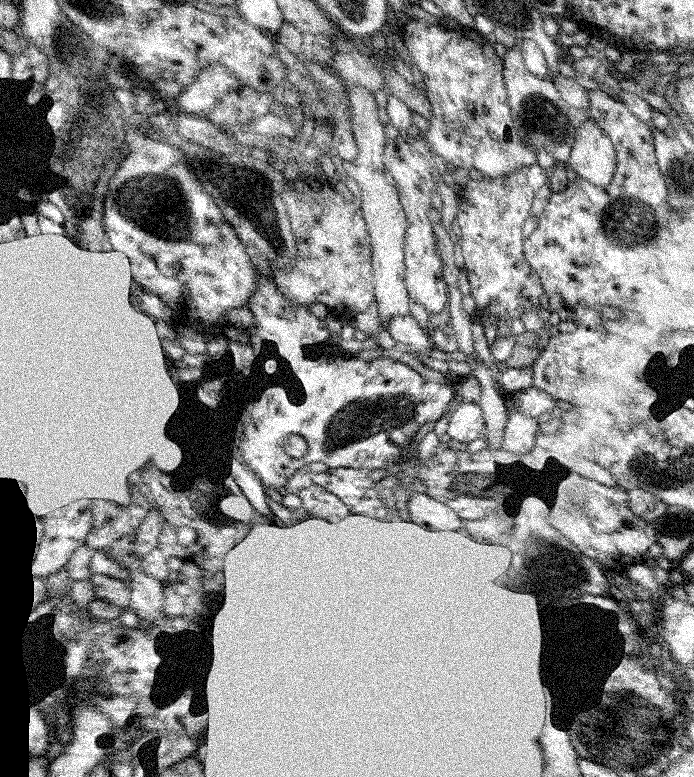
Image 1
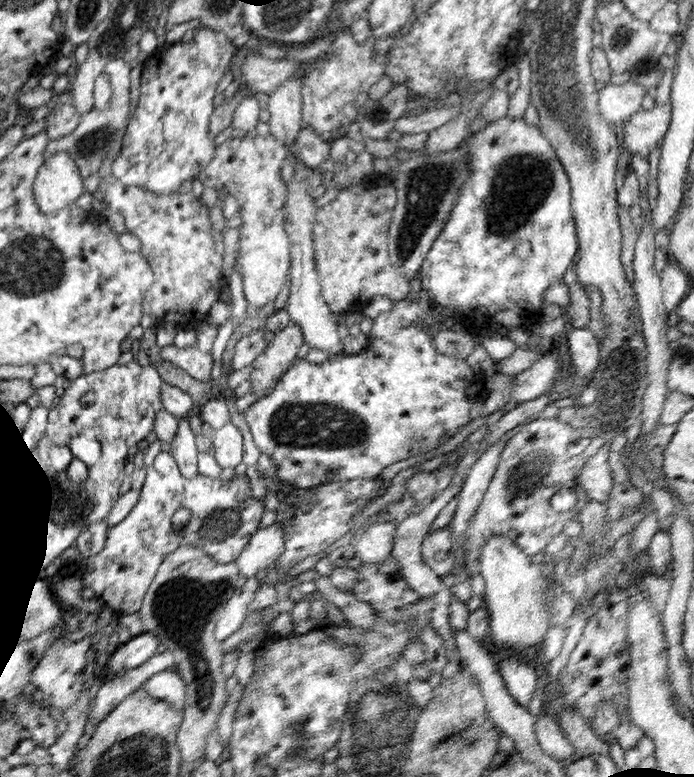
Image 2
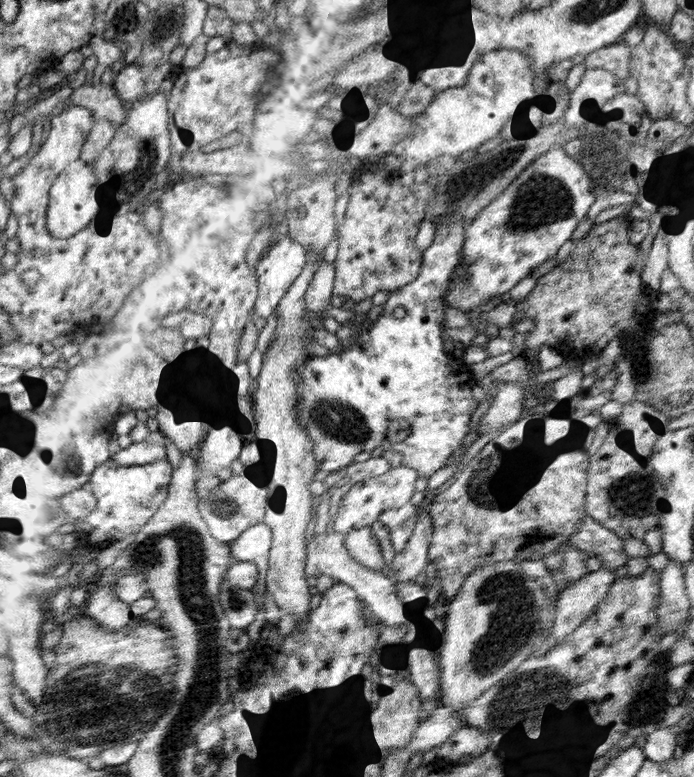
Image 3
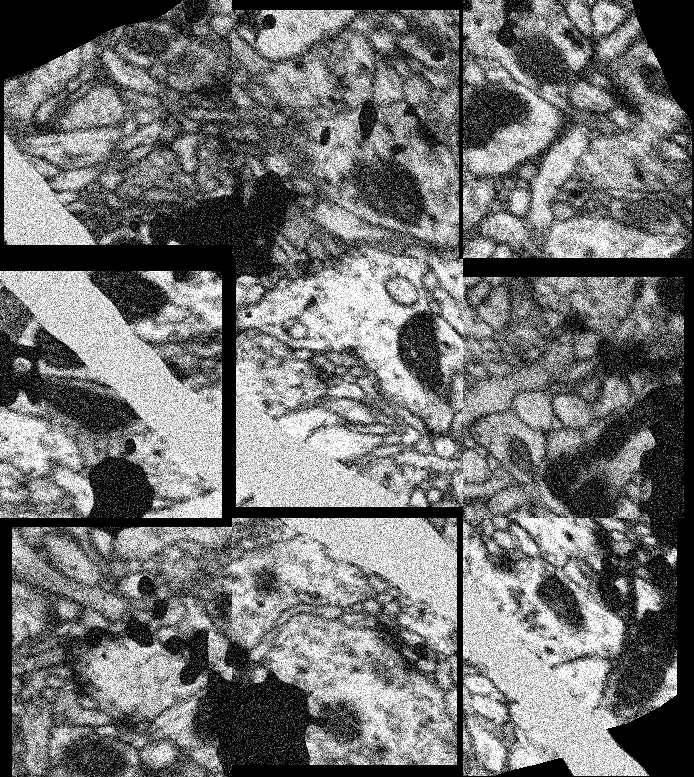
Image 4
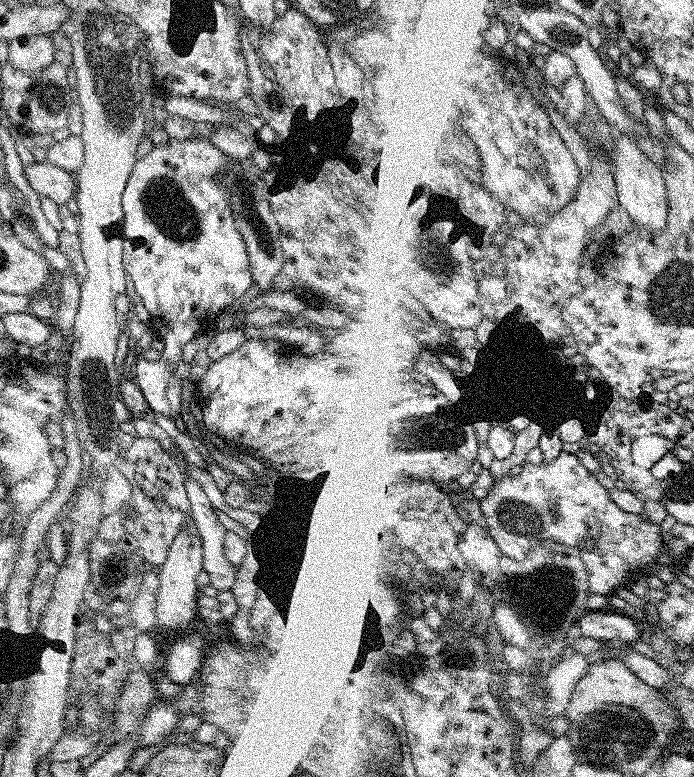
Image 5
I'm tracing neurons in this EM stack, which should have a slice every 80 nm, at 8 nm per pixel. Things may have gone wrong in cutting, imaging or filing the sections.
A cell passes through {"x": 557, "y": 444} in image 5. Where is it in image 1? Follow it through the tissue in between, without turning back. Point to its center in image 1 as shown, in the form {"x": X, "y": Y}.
{"x": 520, "y": 429}

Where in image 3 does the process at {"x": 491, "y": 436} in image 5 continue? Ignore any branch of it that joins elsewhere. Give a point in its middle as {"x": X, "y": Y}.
{"x": 223, "y": 440}

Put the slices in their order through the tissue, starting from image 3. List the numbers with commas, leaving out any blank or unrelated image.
3, 4, 1, 2, 5

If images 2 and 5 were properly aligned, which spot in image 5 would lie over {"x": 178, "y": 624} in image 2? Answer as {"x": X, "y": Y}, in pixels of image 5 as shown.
{"x": 558, "y": 609}

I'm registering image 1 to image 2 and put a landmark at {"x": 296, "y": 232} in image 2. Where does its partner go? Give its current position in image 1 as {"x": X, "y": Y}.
{"x": 389, "y": 234}

